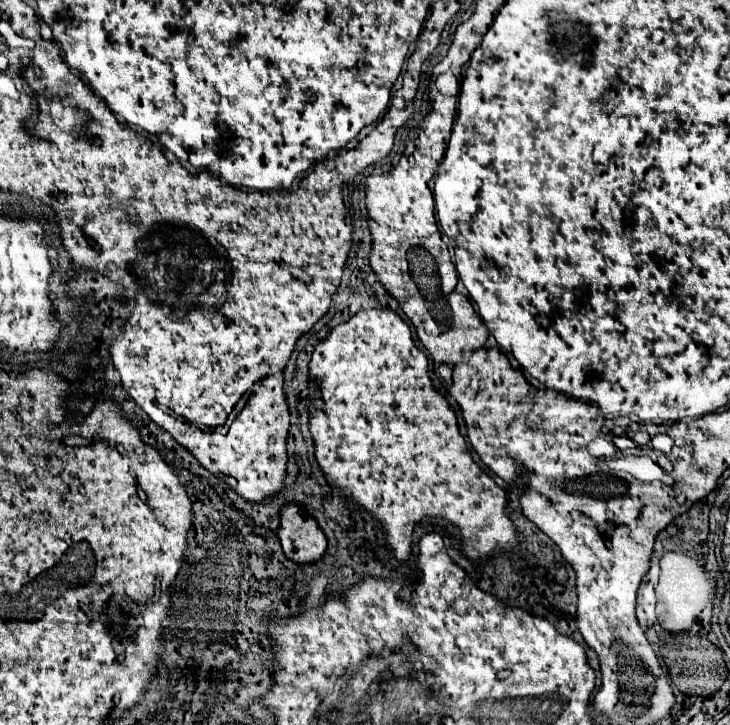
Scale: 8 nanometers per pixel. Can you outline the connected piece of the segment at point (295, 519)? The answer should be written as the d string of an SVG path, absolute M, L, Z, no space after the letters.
M290 503L280 513L278 537L284 555L298 565L312 565L326 555L328 541L318 523L302 507Z

